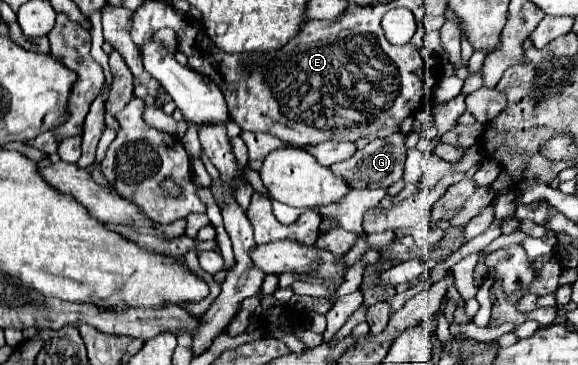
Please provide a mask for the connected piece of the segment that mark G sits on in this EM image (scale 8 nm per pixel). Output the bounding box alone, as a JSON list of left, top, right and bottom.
[333,133,407,189]

